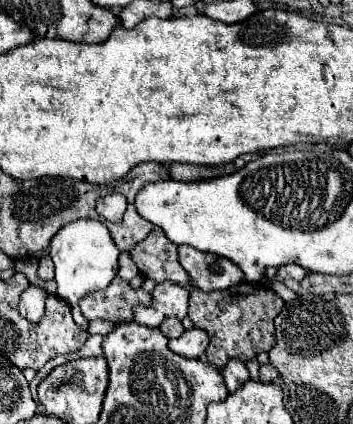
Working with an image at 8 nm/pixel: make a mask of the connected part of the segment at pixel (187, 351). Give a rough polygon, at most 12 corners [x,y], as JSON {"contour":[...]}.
{"contour":[[202,329],[184,331],[168,347],[190,359],[200,359],[208,347]]}

